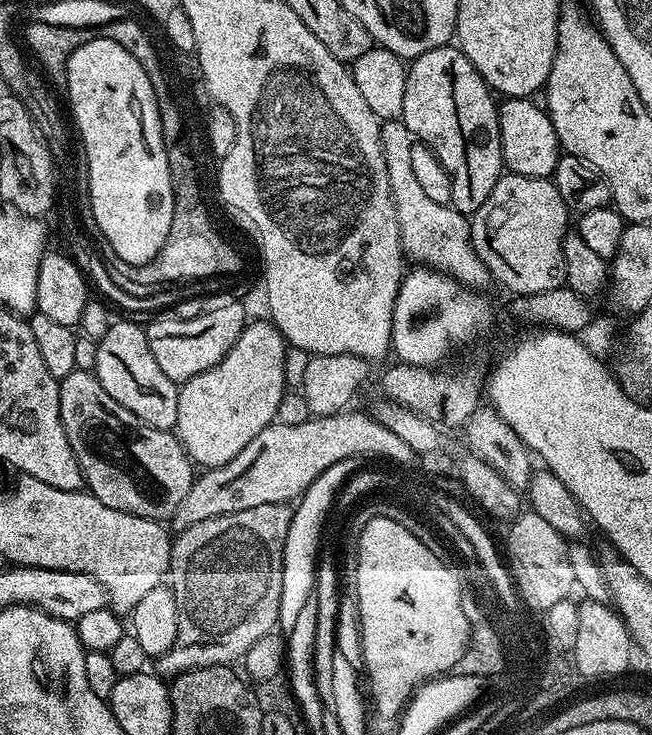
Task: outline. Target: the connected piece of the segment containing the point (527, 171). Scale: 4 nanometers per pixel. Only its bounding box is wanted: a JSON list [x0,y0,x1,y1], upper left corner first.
[499,96,562,180]

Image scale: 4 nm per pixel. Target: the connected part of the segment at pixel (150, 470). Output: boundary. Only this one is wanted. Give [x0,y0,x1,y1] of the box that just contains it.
[60,372,194,522]

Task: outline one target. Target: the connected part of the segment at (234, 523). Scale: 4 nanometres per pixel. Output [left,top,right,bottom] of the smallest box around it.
[154,503,294,678]

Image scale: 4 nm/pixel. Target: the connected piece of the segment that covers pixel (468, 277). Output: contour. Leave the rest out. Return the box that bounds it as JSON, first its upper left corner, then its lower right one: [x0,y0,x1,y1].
[380,119,490,290]

